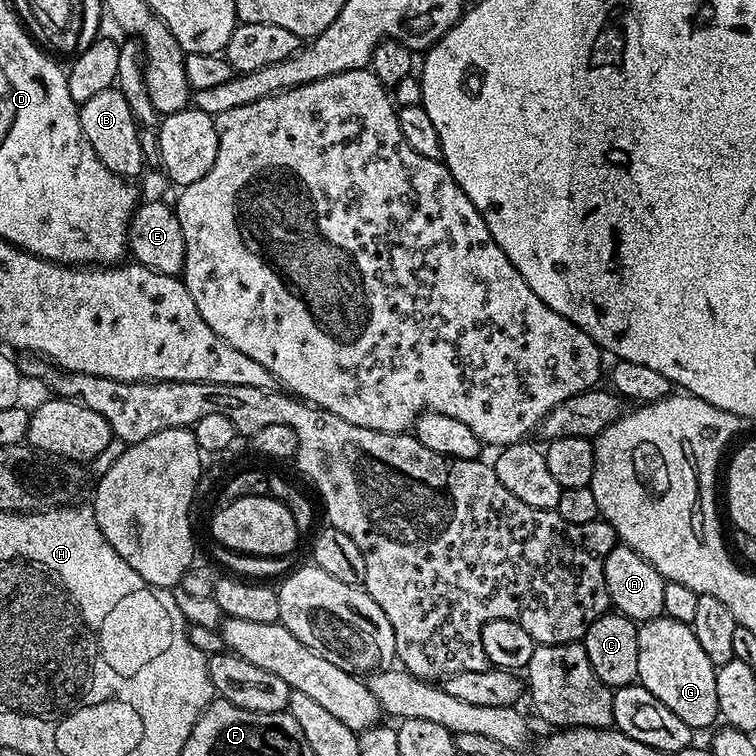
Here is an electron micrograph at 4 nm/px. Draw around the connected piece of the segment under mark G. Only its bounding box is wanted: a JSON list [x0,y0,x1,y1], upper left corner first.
[638,616,718,730]

